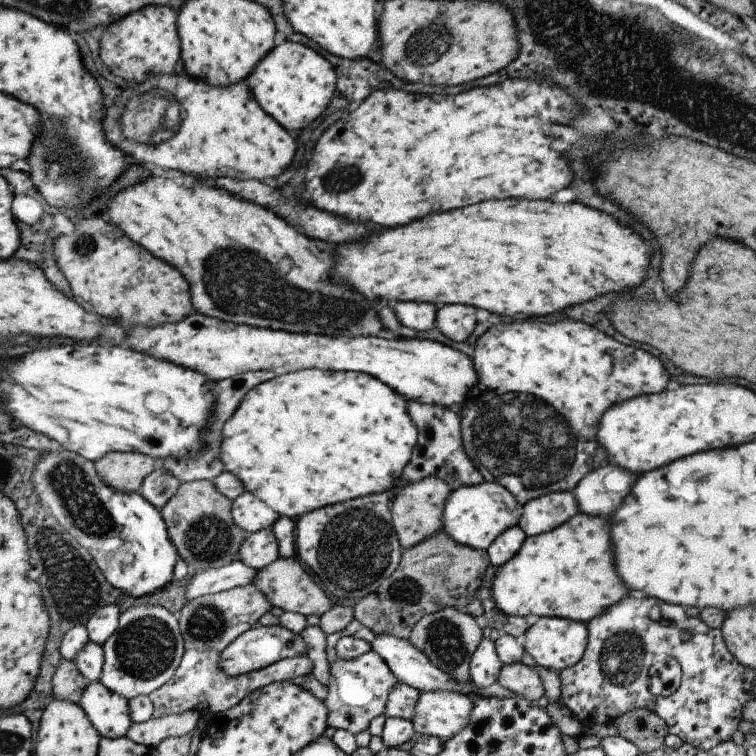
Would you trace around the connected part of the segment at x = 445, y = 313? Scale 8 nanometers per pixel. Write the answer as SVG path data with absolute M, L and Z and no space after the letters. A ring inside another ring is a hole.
M459 304L443 306L435 312L434 326L443 337L462 342L467 339L475 326L473 314L475 310L471 306L459 306Z

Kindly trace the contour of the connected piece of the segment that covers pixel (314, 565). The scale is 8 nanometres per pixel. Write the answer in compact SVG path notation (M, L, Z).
M371 493L334 503L294 520L294 555L319 580L331 597L353 603L375 592L397 567L402 549L391 525L391 493Z

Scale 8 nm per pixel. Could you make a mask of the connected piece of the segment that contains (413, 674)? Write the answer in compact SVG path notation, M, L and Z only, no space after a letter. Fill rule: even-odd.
M387 634L375 635L368 644L370 651L379 656L393 677L399 682L419 691L444 690L456 691L467 695L469 698L476 697L470 689L459 687L446 673L440 672L430 661L418 652L409 642L409 639L399 639Z

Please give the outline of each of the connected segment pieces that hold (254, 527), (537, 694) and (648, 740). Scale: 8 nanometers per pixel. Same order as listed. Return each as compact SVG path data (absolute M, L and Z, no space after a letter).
M244 491L231 501L230 518L232 524L245 534L268 529L277 517L278 515L274 511L271 511L249 492Z
M521 662L502 665L496 683L514 695L537 701L545 695L536 668L528 668Z
M632 709L620 715L614 722L616 735L631 742L639 752L660 748L668 736L666 725L646 709Z

